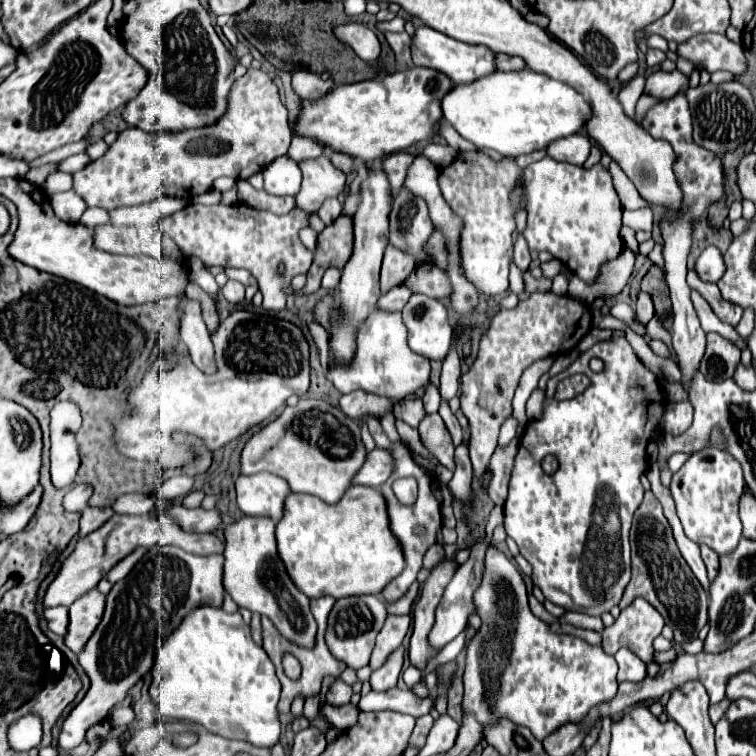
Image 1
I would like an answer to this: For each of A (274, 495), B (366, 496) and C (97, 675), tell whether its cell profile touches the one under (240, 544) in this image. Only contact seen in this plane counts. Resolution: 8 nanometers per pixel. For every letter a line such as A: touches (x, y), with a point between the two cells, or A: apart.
A: touches (261, 515)
B: touches (284, 566)
C: touches (223, 572)

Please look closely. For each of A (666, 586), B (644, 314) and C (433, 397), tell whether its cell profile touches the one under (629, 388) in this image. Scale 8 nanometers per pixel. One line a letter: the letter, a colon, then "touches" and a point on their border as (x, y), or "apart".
A: touches (629, 539)
B: apart
C: apart

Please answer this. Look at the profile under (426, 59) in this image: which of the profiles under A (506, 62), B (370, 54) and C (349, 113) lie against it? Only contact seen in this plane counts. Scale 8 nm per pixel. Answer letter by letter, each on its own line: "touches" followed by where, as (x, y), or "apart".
A: touches (492, 62)
B: apart
C: touches (437, 71)

